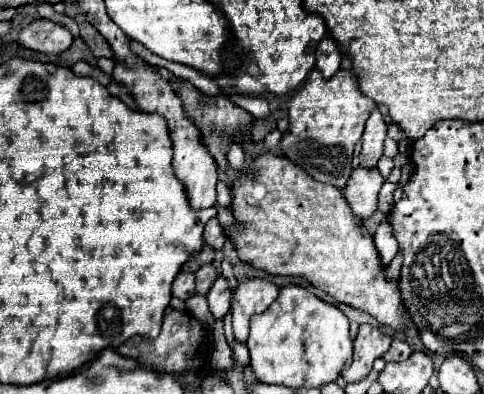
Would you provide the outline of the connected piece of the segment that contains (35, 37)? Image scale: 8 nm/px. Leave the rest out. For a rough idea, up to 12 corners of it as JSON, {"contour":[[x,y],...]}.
{"contour":[[34,20],[18,44],[44,54],[60,54],[74,38],[52,20]]}

